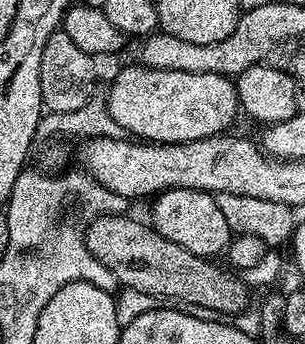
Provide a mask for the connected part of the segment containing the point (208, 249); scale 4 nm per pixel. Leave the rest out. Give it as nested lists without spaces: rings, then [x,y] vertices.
[[[173,187],[164,190],[151,203],[150,225],[166,240],[171,240],[174,244],[179,244],[189,252],[208,260],[214,259],[214,254],[222,255],[230,246],[233,235],[229,223],[225,221],[225,215],[221,213],[219,199],[214,193]]]

